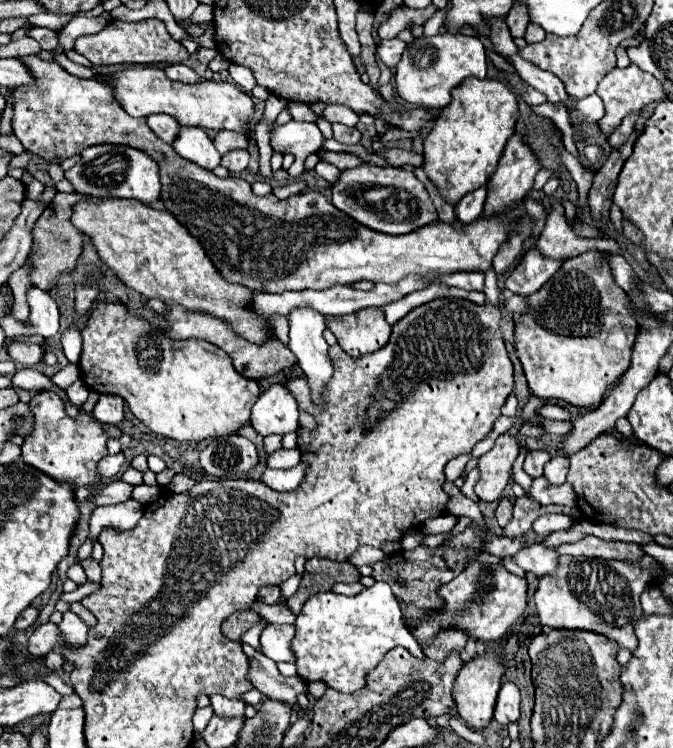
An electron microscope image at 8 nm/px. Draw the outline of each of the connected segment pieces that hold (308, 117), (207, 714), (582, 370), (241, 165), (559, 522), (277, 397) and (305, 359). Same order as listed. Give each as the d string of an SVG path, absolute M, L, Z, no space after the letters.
M291 102L289 112L295 120L303 120L303 122L315 122L317 120L317 114L309 108L309 104L303 104L303 102Z
M205 706L205 708L197 708L195 714L193 714L193 726L195 726L195 732L203 732L203 728L207 726L207 720L213 716L213 708L211 706Z
M593 250L565 260L541 290L527 296L527 310L517 316L513 336L515 354L535 396L595 408L607 386L629 368L637 318L625 292L611 280L603 254Z
M231 150L221 158L221 166L225 166L229 172L239 174L249 164L249 152L247 150Z
M545 514L533 522L533 530L537 534L545 534L545 536L555 532L555 530L567 530L573 526L575 526L575 520L565 516L565 514Z
M273 384L251 408L251 426L259 436L287 434L299 428L295 398L283 384Z
M299 306L299 308L293 308L289 314L287 314L287 320L289 320L289 348L291 352L297 356L299 360L299 366L301 370L307 374L309 378L309 384L311 384L311 392L313 392L313 402L319 406L321 404L321 392L333 372L333 364L331 364L331 358L327 354L329 346L323 338L323 330L325 330L325 316L317 310L313 310L311 306Z

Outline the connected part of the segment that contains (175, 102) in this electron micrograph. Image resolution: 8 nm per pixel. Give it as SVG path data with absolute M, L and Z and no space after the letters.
M145 66L145 68L121 68L113 74L107 74L107 80L101 78L101 82L113 86L113 96L115 100L121 104L121 108L129 114L129 116L149 116L149 114L169 114L173 116L179 124L183 126L199 126L199 128L207 128L207 130L235 130L235 132L245 132L243 124L249 122L251 114L253 114L253 100L249 94L241 92L235 84L229 82L213 82L213 80L203 80L199 84L183 84L183 82L175 82L165 78L165 70L161 68L153 68L153 66Z

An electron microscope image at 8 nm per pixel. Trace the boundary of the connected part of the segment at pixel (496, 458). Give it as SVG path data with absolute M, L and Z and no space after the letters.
M501 434L495 440L495 446L483 454L477 462L479 480L475 484L475 494L483 502L499 500L503 488L509 482L511 466L519 454L519 442L517 438L509 434Z

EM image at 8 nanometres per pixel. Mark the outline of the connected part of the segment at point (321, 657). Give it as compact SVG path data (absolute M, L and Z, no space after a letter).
M333 592L313 594L303 604L291 640L297 676L303 682L323 682L337 692L361 690L367 672L371 672L395 646L403 646L413 656L425 658L409 630L403 628L401 618L355 618L355 596L339 596Z

